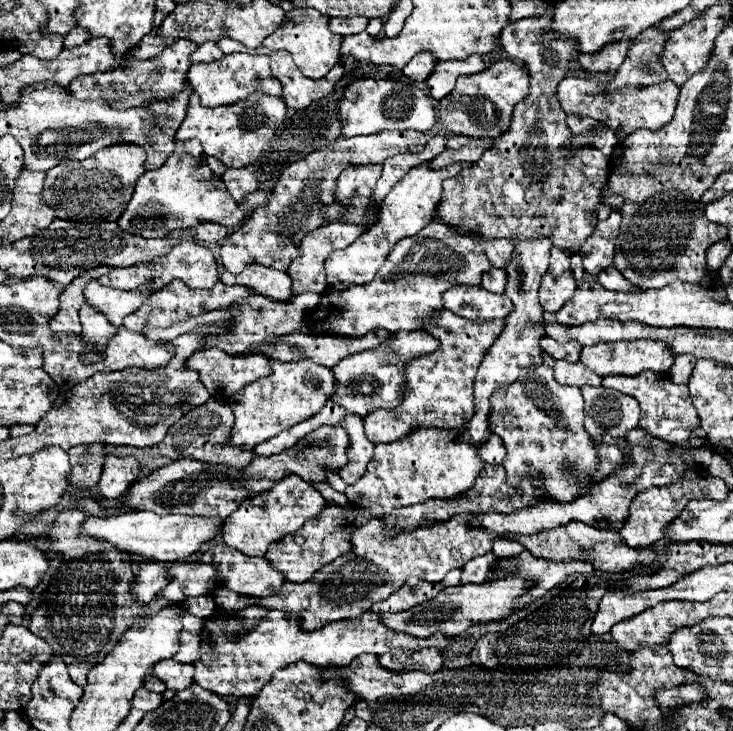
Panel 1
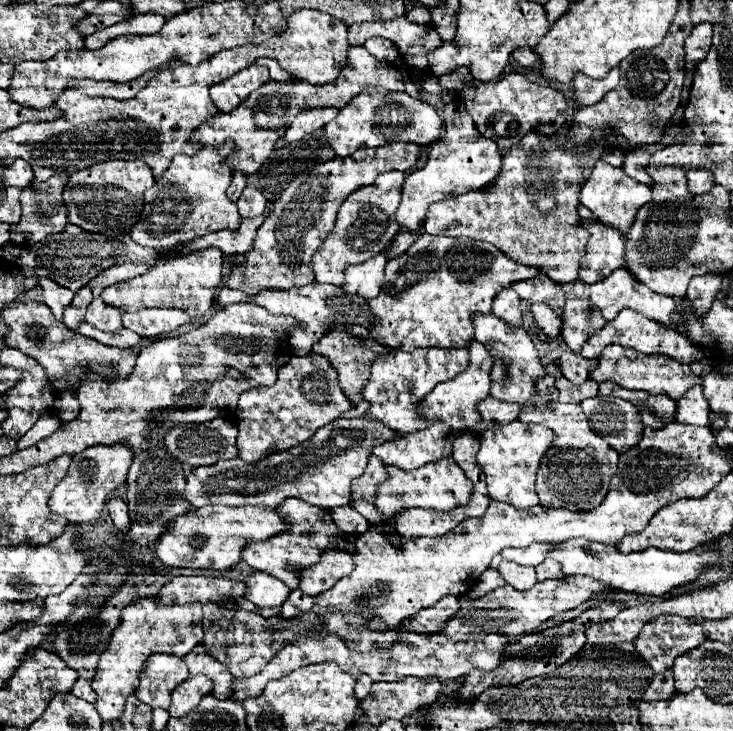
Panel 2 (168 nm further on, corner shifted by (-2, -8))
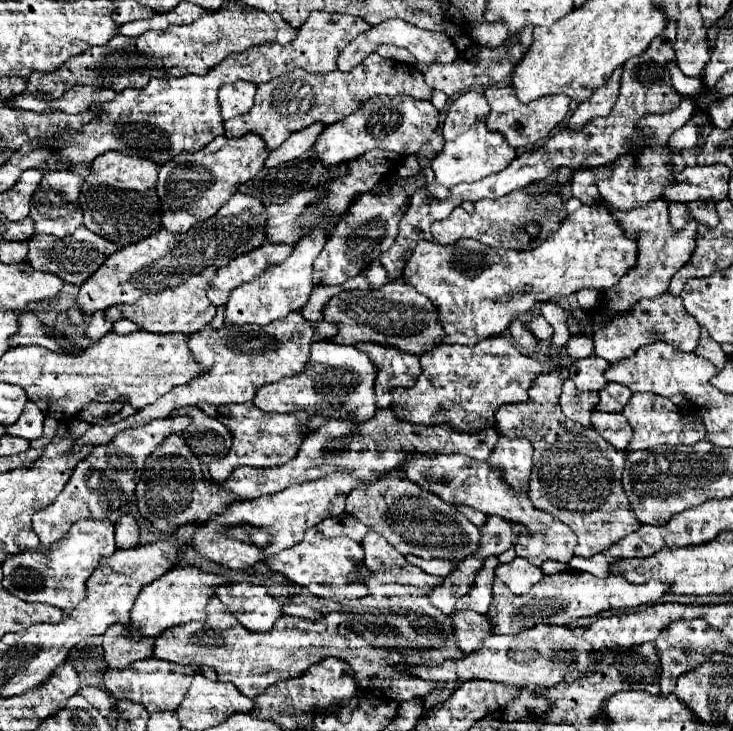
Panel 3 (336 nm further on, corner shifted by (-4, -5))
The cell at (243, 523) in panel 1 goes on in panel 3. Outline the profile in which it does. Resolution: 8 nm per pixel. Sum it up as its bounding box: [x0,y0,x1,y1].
[264,527,368,601]

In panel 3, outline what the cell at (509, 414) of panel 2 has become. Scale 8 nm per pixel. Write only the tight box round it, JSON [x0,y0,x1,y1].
[392,335,550,433]

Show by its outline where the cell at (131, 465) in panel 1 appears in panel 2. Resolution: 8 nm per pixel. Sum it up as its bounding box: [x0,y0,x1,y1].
[108,498,130,532]

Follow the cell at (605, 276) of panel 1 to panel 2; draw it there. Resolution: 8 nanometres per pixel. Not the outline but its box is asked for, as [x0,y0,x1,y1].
[590,268,682,324]

